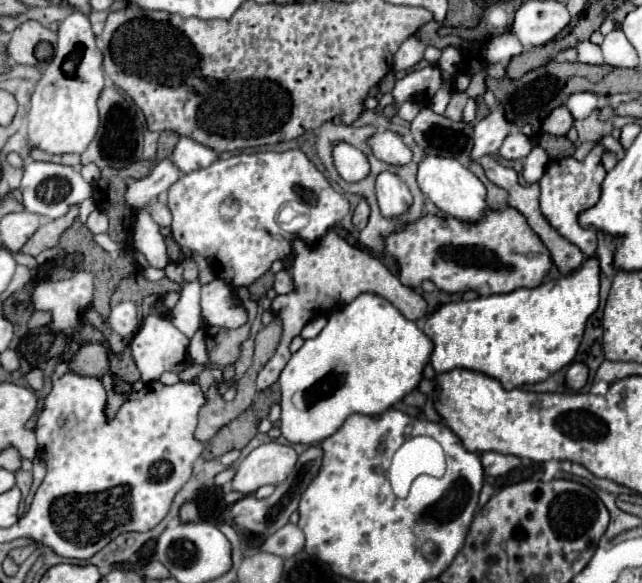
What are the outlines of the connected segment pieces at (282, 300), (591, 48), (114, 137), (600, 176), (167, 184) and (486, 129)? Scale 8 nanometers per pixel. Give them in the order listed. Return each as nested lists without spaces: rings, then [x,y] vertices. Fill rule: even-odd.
[[[328,231],[320,241],[316,243],[304,243],[302,239],[296,239],[294,243],[294,251],[296,251],[296,259],[292,263],[292,277],[294,277],[294,291],[288,295],[278,295],[272,301],[272,311],[280,315],[282,323],[284,323],[284,333],[282,333],[282,341],[280,347],[276,351],[276,355],[264,365],[264,369],[258,373],[258,389],[266,389],[272,383],[278,381],[282,369],[286,367],[288,359],[290,359],[290,341],[292,337],[300,335],[302,327],[318,317],[318,315],[326,315],[328,311],[332,311],[336,305],[346,305],[352,299],[356,299],[360,293],[376,293],[380,297],[384,297],[386,301],[390,301],[406,319],[410,321],[418,321],[420,317],[426,315],[428,305],[422,299],[422,295],[418,295],[414,289],[402,285],[376,257],[372,257],[368,251],[362,251],[358,247],[348,245],[344,239],[340,239],[334,231]]]
[[[584,41],[584,43],[578,43],[576,49],[578,49],[578,61],[580,63],[588,63],[588,65],[602,65],[604,63],[602,51],[598,45]]]
[[[106,85],[104,91],[100,93],[98,99],[98,109],[100,109],[100,129],[94,137],[94,141],[88,145],[88,149],[82,153],[82,165],[96,163],[98,167],[114,167],[122,169],[132,165],[134,161],[142,159],[142,135],[138,133],[136,127],[136,109],[134,101],[120,91],[114,85]]]
[[[596,143],[596,147],[588,153],[584,163],[576,161],[574,157],[552,161],[540,181],[540,189],[542,189],[540,209],[544,211],[544,217],[562,237],[566,237],[578,249],[582,249],[582,253],[588,257],[594,255],[594,251],[596,251],[596,231],[580,227],[578,215],[580,215],[580,211],[584,211],[584,207],[592,207],[592,203],[596,203],[596,199],[600,199],[600,183],[604,181],[604,175],[606,175],[604,167],[600,163],[602,151],[604,151],[604,147],[600,143]]]
[[[172,159],[160,161],[154,171],[144,179],[132,179],[128,183],[126,199],[128,205],[134,209],[142,209],[152,199],[158,199],[162,193],[166,193],[180,177],[180,169],[172,163]]]
[[[498,105],[490,115],[474,125],[474,147],[470,153],[472,161],[478,161],[484,155],[498,153],[504,137],[512,131],[512,125],[504,119],[504,109]]]

